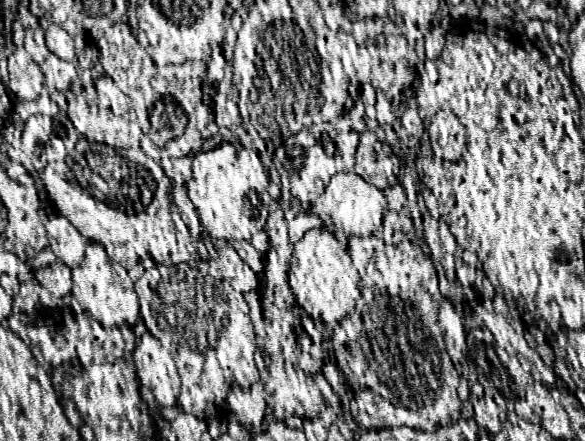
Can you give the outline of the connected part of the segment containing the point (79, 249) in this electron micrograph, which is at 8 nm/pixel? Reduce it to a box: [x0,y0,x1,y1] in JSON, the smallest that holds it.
[40,201,88,269]

